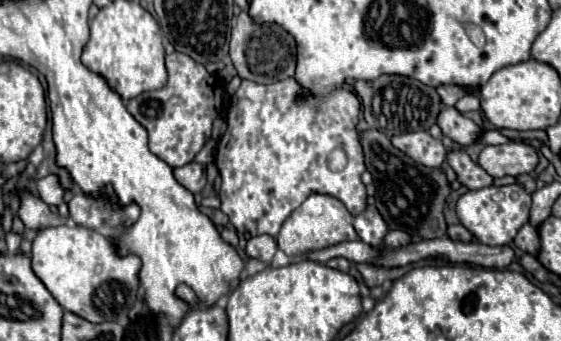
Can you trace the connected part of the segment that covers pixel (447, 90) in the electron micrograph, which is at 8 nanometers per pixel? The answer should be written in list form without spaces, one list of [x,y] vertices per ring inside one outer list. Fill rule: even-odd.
[[[442,85],[442,87],[436,89],[436,93],[440,95],[440,99],[442,99],[444,105],[454,105],[466,93],[478,95],[478,89],[464,89],[464,87],[458,87],[458,85]]]

